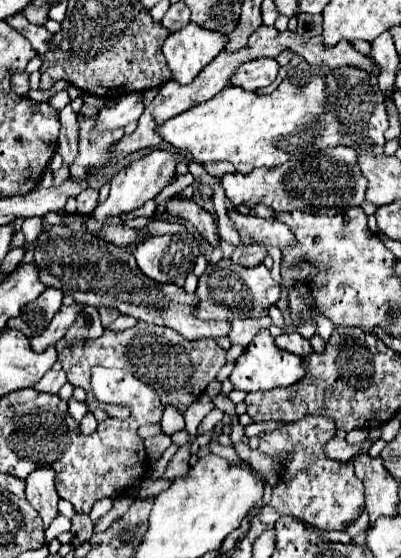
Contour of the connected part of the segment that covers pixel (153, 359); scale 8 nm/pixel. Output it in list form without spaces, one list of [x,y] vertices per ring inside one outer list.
[[[137,323],[135,327],[115,333],[105,331],[99,339],[87,339],[75,343],[71,349],[63,343],[57,345],[59,361],[63,365],[63,371],[67,373],[67,381],[73,387],[83,387],[87,391],[87,405],[91,411],[97,407],[107,411],[109,417],[125,419],[127,407],[115,407],[107,403],[99,403],[91,393],[91,369],[95,365],[101,367],[121,367],[131,371],[137,379],[143,379],[147,385],[157,387],[157,395],[163,405],[173,405],[183,415],[187,407],[207,389],[207,385],[217,377],[219,369],[225,365],[225,351],[213,341],[185,341],[179,333],[175,333],[169,327],[157,327],[149,323]]]

